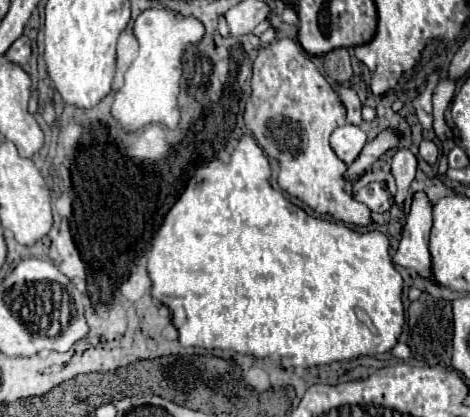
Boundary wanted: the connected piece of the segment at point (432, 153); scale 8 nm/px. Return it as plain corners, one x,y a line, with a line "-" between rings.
424,140
424,142
420,144
420,156
422,156
430,166
434,166
436,160
438,160
438,146
436,146
434,142
430,142
430,140

